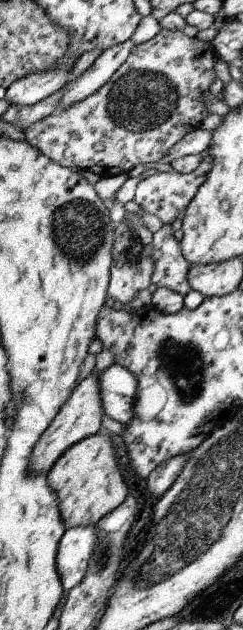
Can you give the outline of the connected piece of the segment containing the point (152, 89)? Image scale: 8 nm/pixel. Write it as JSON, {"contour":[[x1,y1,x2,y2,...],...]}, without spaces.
{"contour":[[161,29,153,38,135,45,125,62,118,66,109,80,93,94,75,101,66,109,32,122,22,132,31,146,37,147,58,165,78,170,89,170,100,178,125,173,135,164,160,162,167,151,193,129,197,129,208,113,203,100,209,84,217,78,213,64,217,56,209,41,187,37,182,31]]}

